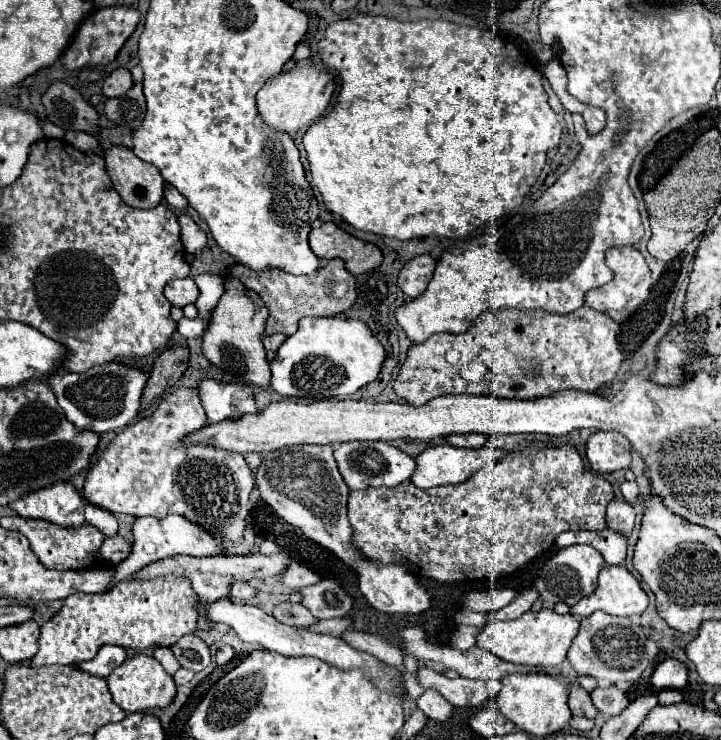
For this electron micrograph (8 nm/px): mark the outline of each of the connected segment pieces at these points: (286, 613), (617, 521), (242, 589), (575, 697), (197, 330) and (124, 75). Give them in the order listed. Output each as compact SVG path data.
M283 602L281 606L275 606L273 616L279 622L283 622L287 626L295 626L295 628L307 628L307 626L317 622L313 618L313 614L309 614L309 610L305 610L305 606L291 604L291 602Z
M613 500L609 506L607 506L607 528L613 530L613 532L621 532L623 536L629 536L631 534L631 528L633 528L633 522L635 522L635 510L631 504L627 502L621 502L621 500Z
M235 582L229 592L229 596L239 598L239 600L251 600L257 594L255 588L251 588L247 582Z
M573 682L569 688L569 708L573 716L585 716L585 718L597 716L597 708L593 706L589 692L579 682Z
M181 318L177 326L179 326L177 332L179 332L183 338L199 338L199 336L203 336L203 332L205 332L205 324L203 324L199 318L193 318L193 320Z
M117 68L113 70L105 82L103 82L103 94L107 98L119 98L123 96L129 88L133 86L133 80L131 80L131 72L127 68Z

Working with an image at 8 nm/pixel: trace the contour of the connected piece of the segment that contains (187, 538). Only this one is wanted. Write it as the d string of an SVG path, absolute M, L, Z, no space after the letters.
M171 514L169 518L135 518L133 526L133 548L131 554L120 562L115 569L115 580L117 583L128 578L129 574L137 572L139 568L163 560L167 556L179 556L179 554L187 554L187 556L217 556L223 552L221 544L207 534L205 530L201 530L201 526L189 522L187 518L181 518L177 514Z

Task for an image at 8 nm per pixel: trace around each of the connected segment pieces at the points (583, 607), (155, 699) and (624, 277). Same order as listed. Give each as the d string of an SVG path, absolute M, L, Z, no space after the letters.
M605 566L599 572L597 590L585 596L571 608L573 614L585 618L595 610L603 610L611 616L633 616L647 608L647 594L635 580L635 576L623 566Z
M137 654L133 658L127 658L113 674L107 676L107 684L113 696L113 702L123 708L125 712L145 712L149 708L163 708L167 706L175 696L175 682L169 674L165 674L163 666L147 654Z
M621 246L621 248L609 250L609 254L605 254L605 264L613 270L615 278L605 286L589 290L585 296L585 304L591 306L593 310L599 308L609 318L613 318L615 322L621 324L647 300L649 290L651 290L651 272L649 272L645 258L641 256L641 252L637 252L633 246Z

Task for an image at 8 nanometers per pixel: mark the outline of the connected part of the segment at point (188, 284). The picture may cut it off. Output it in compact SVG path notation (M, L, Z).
M185 278L185 280L171 280L165 286L165 298L173 304L173 306L187 306L187 304L195 304L195 300L199 298L199 288L193 282L193 278Z

